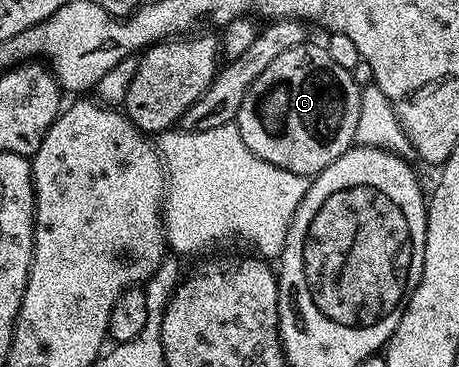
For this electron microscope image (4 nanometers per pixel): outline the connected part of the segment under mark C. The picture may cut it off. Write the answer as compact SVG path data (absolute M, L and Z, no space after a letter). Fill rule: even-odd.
M308 41L281 53L281 57L253 81L245 93L245 101L241 101L241 109L235 114L235 122L239 125L241 141L245 141L261 161L269 161L269 165L277 165L294 175L314 177L351 150L360 113L360 84L355 84L354 77L325 48Z

